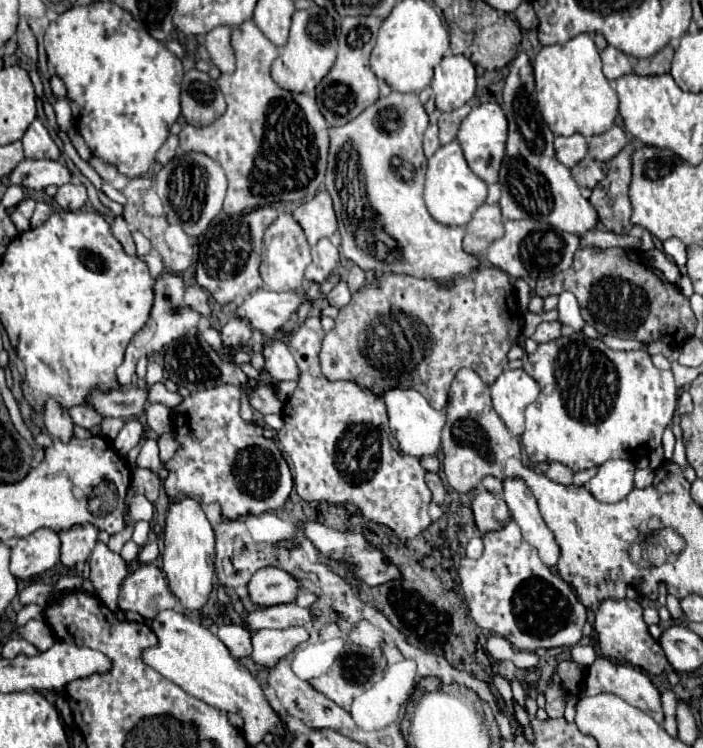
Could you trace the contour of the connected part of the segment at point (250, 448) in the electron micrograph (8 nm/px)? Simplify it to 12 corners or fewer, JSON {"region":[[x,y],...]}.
{"region":[[239,388],[171,408],[171,500],[217,502],[237,520],[277,510],[293,488]]}

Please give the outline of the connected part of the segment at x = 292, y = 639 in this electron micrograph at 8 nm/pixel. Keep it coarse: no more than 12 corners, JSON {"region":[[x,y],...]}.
{"region":[[305,628],[257,630],[251,660],[275,666],[309,638]]}

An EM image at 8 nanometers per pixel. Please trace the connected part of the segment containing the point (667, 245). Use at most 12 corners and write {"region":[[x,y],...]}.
{"region":[[681,240],[663,242],[663,252],[675,260],[685,256],[685,246]]}

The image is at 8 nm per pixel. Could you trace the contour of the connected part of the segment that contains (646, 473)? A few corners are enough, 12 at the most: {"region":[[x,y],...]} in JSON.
{"region":[[653,468],[635,472],[635,488],[645,488],[653,482]]}

